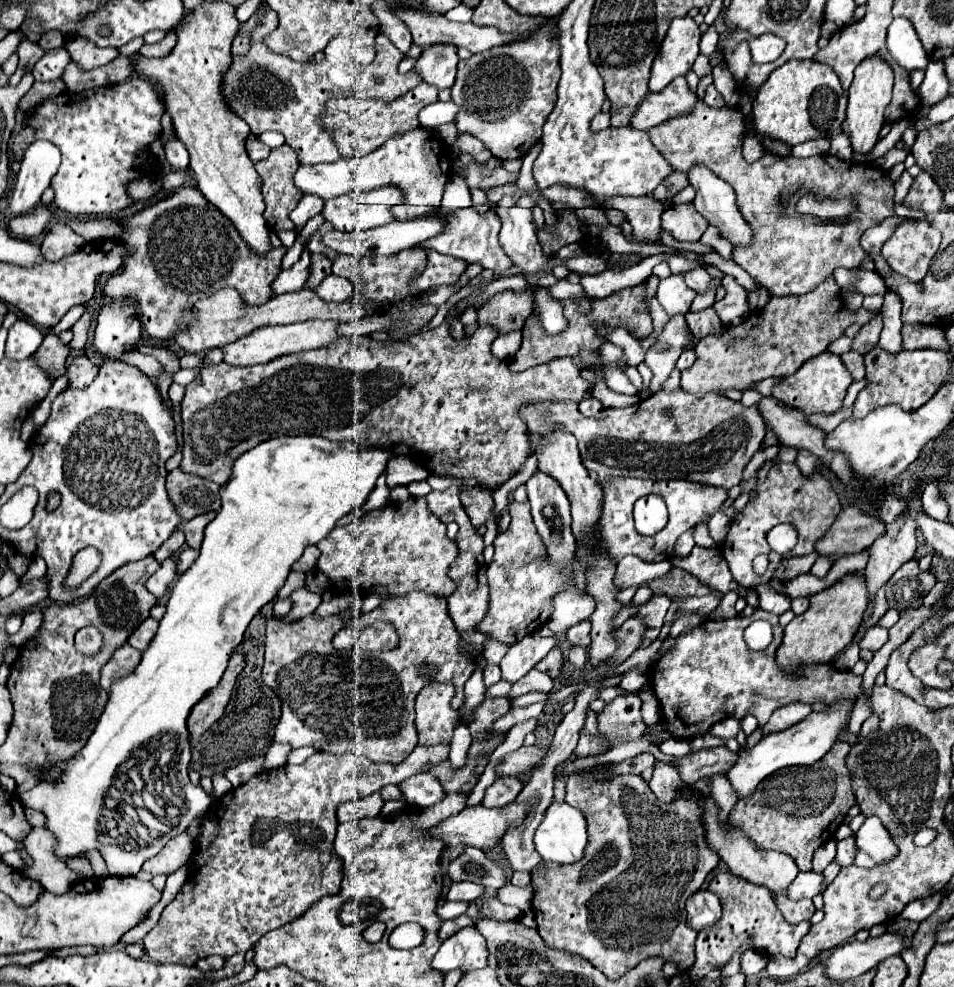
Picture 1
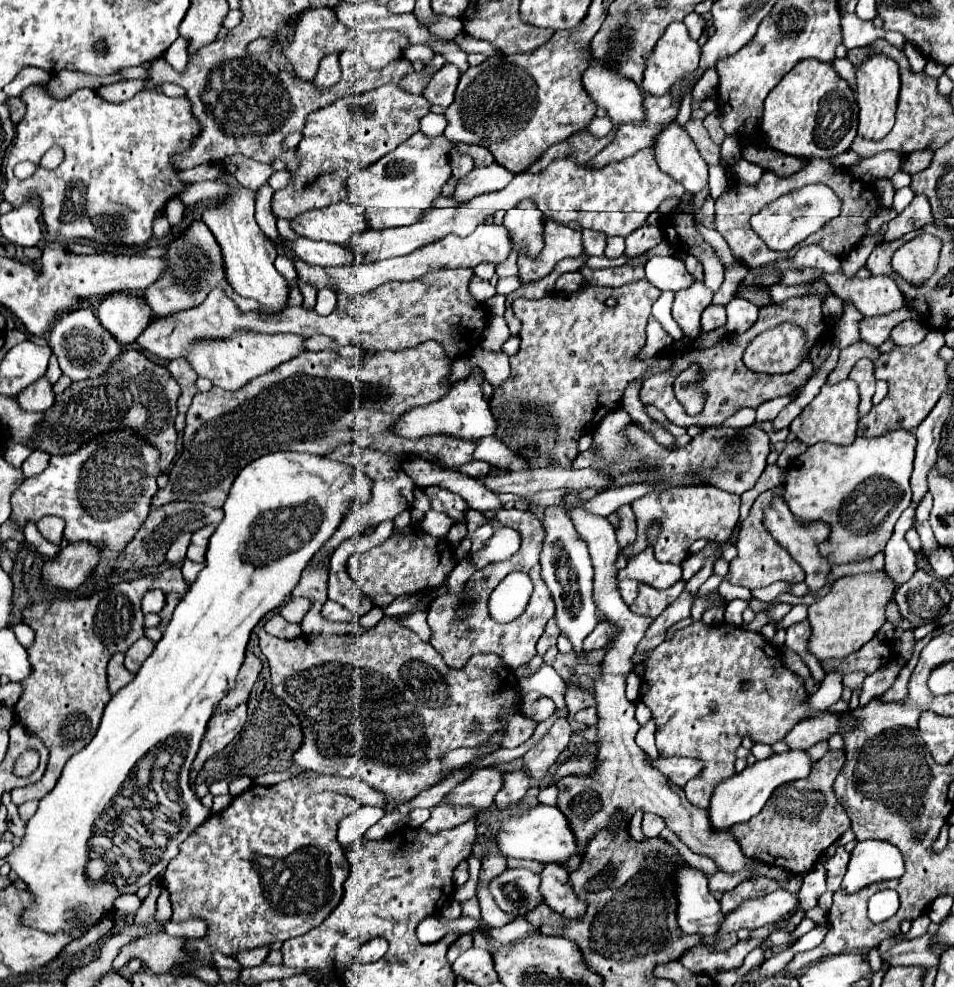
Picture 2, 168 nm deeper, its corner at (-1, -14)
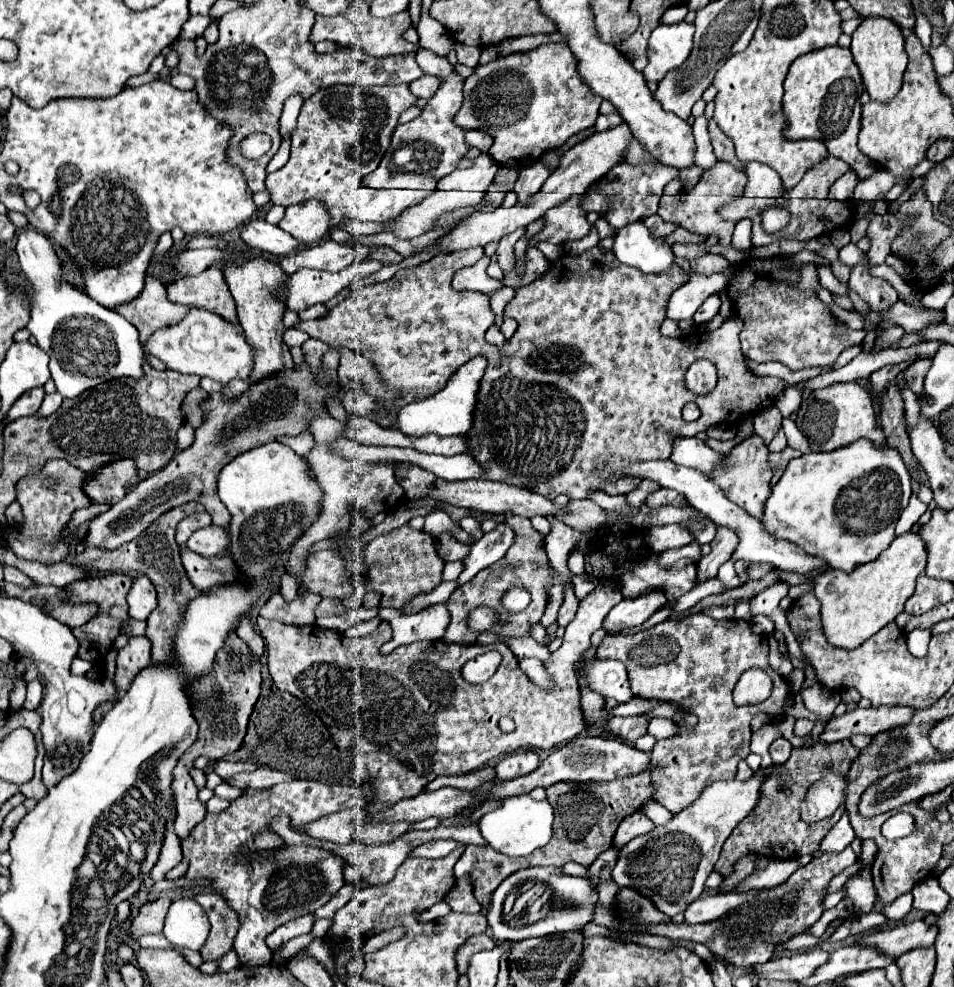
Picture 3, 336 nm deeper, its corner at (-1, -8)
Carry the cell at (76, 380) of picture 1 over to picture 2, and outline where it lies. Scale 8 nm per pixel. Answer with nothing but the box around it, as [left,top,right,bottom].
[31,348,181,470]

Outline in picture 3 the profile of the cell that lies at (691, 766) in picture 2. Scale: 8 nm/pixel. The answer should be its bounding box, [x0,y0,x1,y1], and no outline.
[489,738,651,800]

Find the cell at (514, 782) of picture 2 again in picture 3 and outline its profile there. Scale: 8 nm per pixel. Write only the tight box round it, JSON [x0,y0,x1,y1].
[497,750,539,780]

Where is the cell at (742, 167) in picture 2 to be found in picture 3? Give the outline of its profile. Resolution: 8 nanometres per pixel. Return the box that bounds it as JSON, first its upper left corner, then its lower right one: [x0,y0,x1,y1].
[745,162,785,198]

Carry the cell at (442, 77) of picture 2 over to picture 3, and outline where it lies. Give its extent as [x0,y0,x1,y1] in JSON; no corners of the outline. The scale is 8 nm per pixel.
[409,74,439,100]

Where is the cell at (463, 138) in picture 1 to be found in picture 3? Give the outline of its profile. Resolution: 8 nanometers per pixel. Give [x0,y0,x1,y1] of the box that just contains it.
[465,130,493,154]

